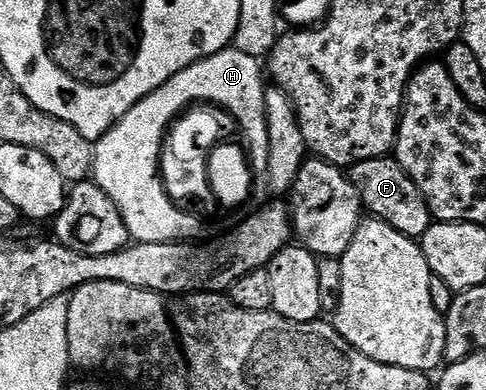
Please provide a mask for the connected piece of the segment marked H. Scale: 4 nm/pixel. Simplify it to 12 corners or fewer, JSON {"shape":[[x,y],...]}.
{"shape":[[228,49],[169,77],[94,144],[93,181],[137,243],[200,238],[156,181],[159,131],[203,95],[267,161],[265,71]]}

